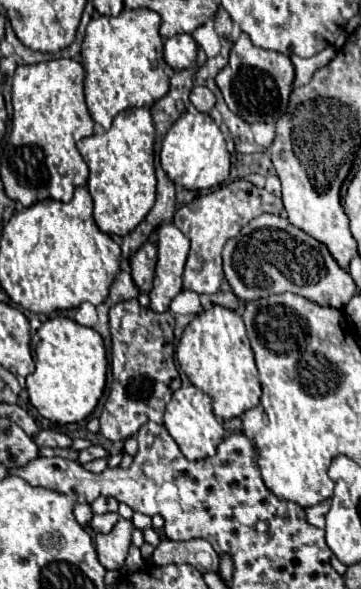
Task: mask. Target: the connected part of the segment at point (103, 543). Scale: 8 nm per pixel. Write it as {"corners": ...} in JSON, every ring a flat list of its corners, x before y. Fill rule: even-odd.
{"corners":[[120,518,112,532,96,534,96,554,106,570,118,570,124,566,128,548,132,544,132,530,134,524,126,518]]}

